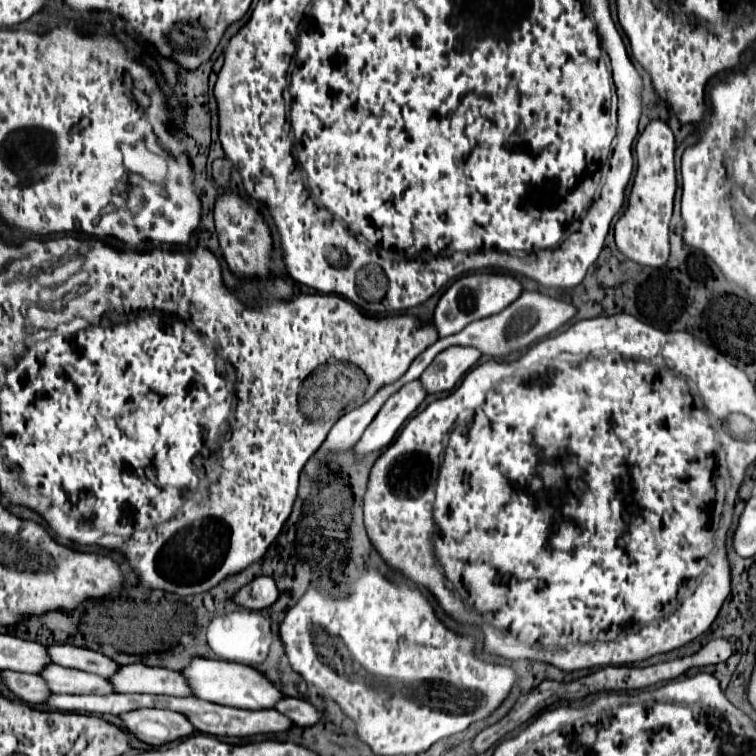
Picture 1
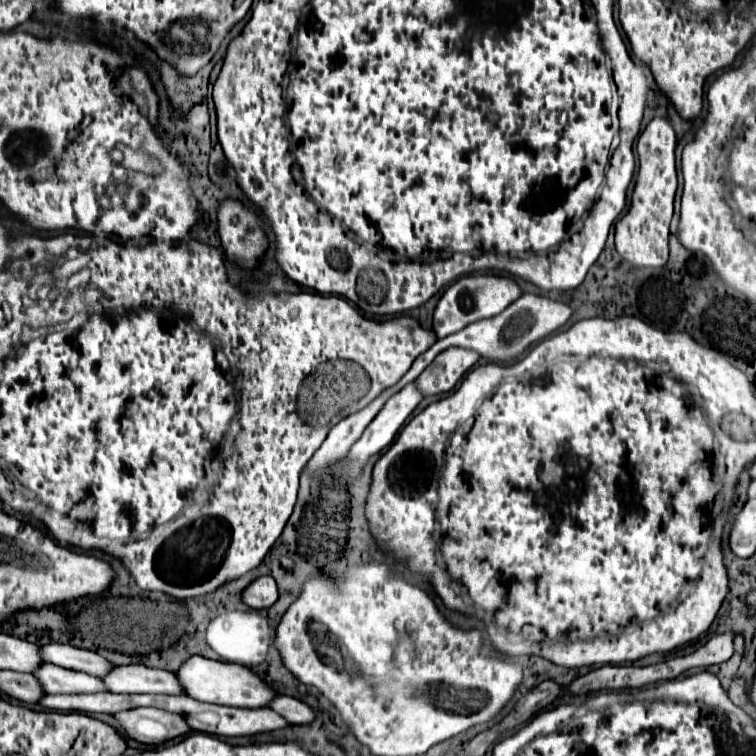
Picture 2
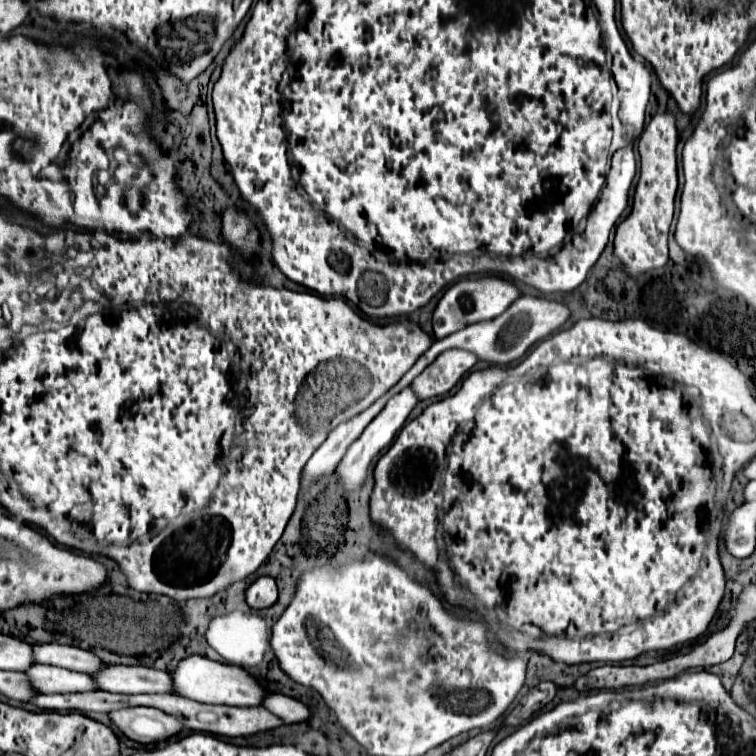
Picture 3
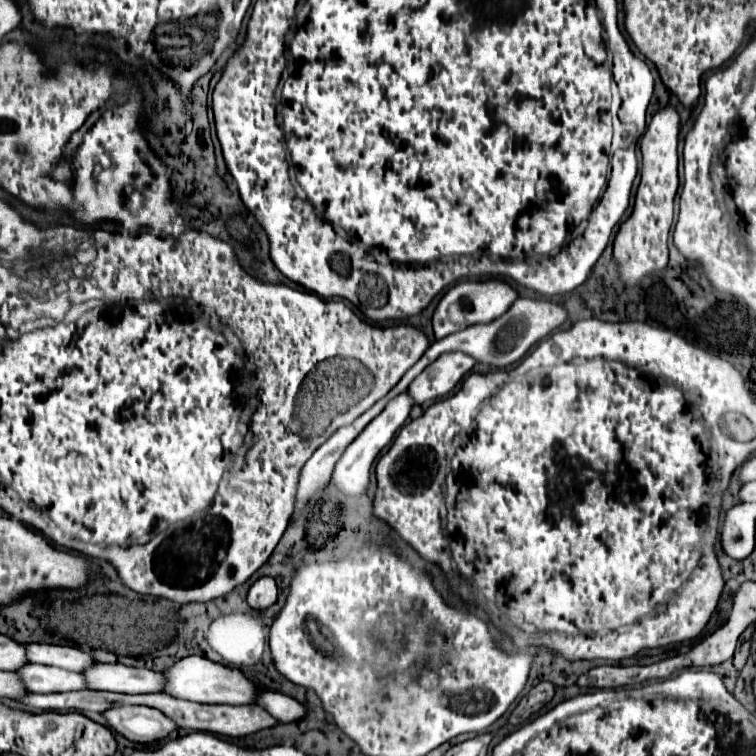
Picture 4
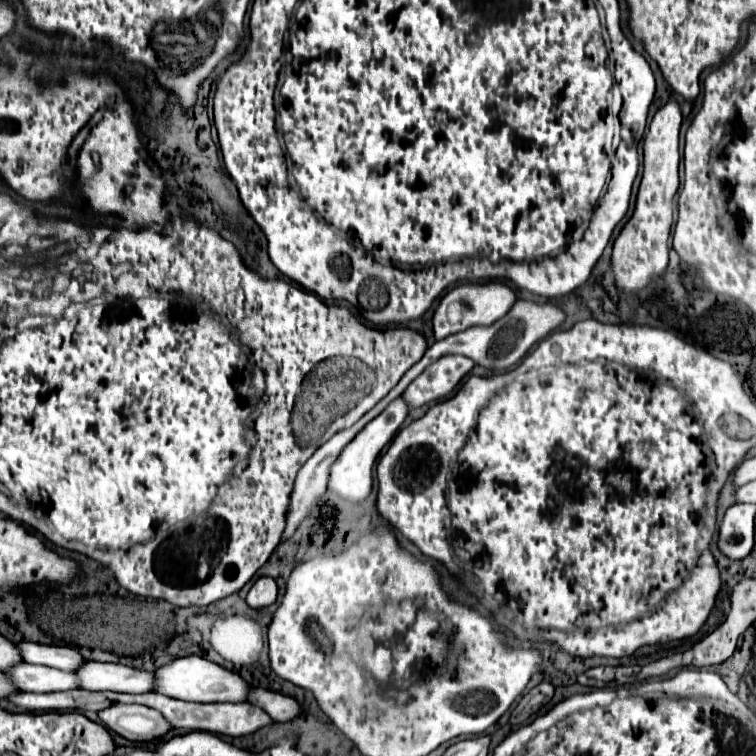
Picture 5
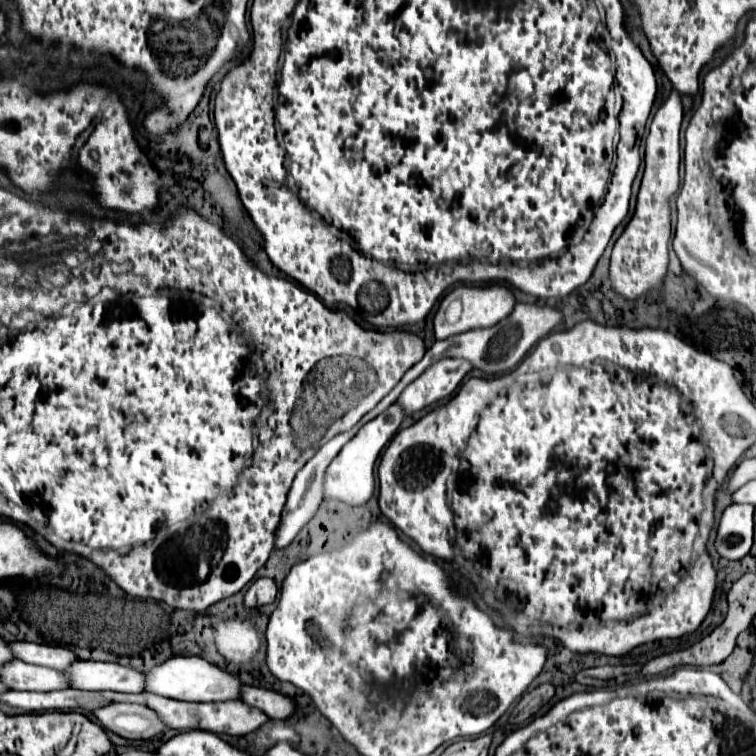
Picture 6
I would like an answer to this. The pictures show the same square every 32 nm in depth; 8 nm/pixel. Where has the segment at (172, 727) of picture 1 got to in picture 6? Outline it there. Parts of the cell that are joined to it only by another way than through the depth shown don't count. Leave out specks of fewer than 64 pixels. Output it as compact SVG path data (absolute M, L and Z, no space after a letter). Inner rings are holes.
M108 704L94 714L106 730L126 740L150 740L166 730L160 716L142 704Z

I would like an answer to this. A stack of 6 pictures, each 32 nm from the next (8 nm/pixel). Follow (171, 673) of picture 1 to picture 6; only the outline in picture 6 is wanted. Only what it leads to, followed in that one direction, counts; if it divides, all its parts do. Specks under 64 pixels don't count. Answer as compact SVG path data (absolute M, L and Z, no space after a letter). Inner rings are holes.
M74 662L66 670L72 688L78 690L114 690L114 692L144 692L144 674L122 664L108 662Z

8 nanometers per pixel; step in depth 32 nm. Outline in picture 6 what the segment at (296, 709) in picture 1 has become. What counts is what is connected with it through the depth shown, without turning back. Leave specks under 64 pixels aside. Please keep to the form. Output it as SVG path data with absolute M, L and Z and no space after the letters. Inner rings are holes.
M244 686L242 688L242 702L260 708L272 720L288 720L296 712L296 702L284 694L274 690Z

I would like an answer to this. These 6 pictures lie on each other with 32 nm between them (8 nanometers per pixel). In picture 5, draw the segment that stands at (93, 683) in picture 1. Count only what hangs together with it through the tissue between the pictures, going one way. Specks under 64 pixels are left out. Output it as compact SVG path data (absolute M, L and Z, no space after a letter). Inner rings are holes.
M20 662L6 674L10 674L14 684L24 692L58 692L80 688L78 676L74 672L64 672L50 666Z

